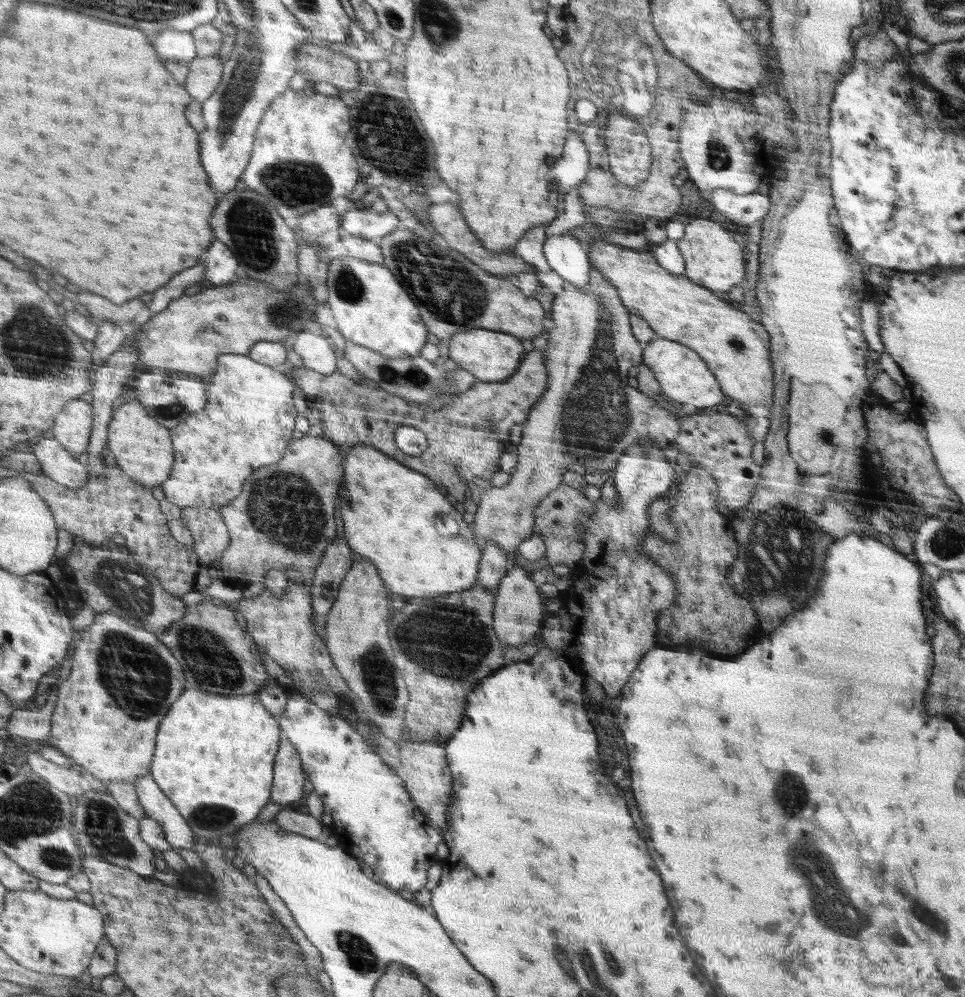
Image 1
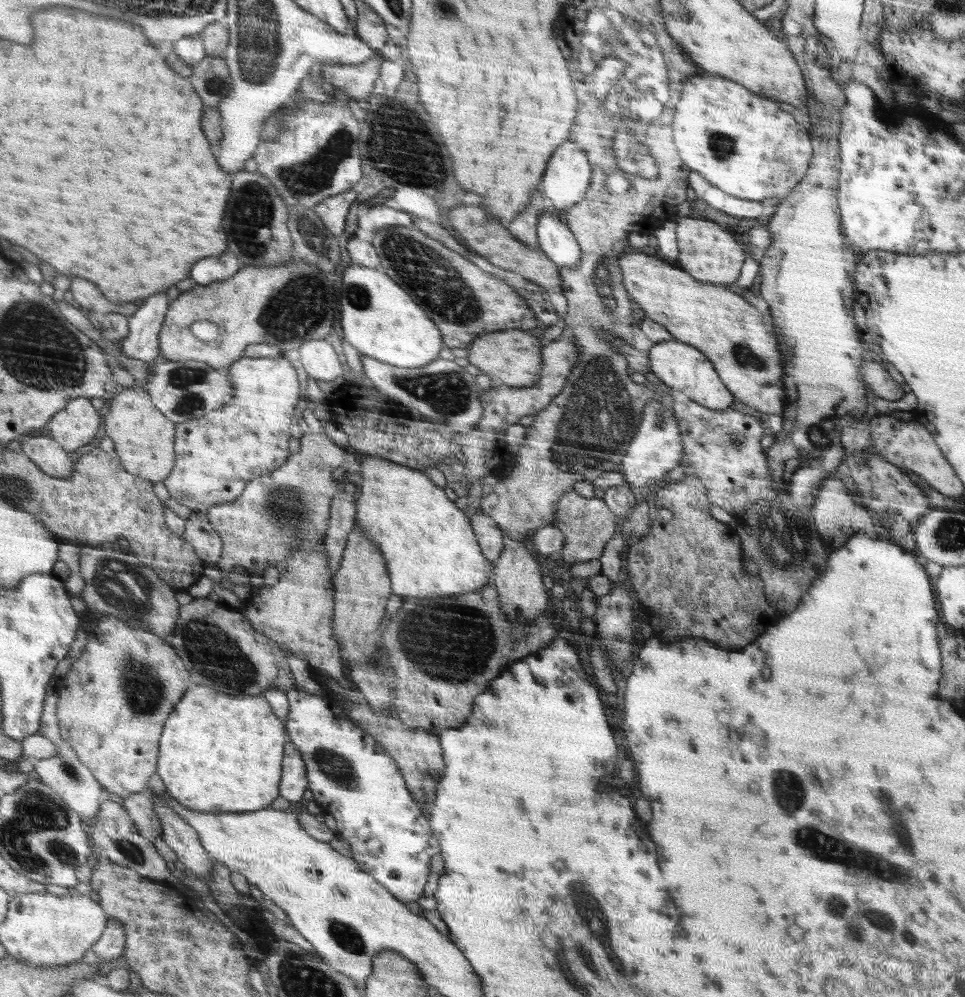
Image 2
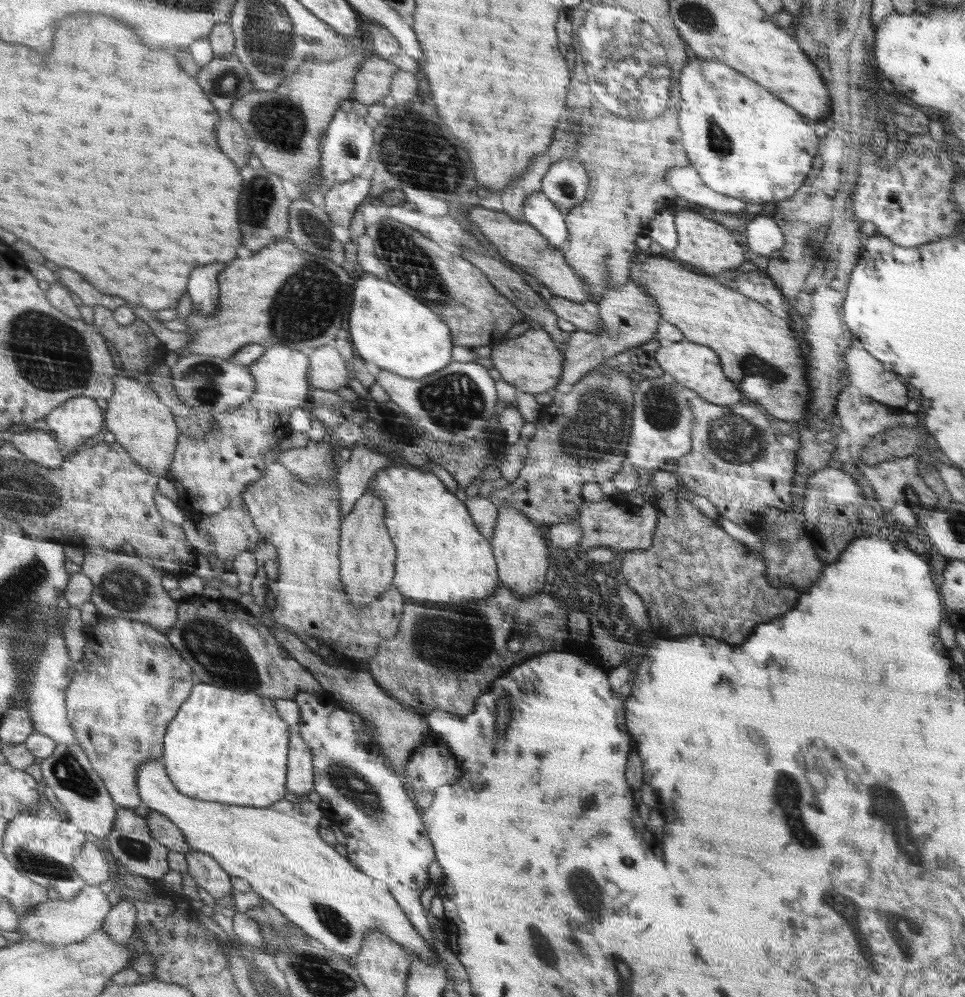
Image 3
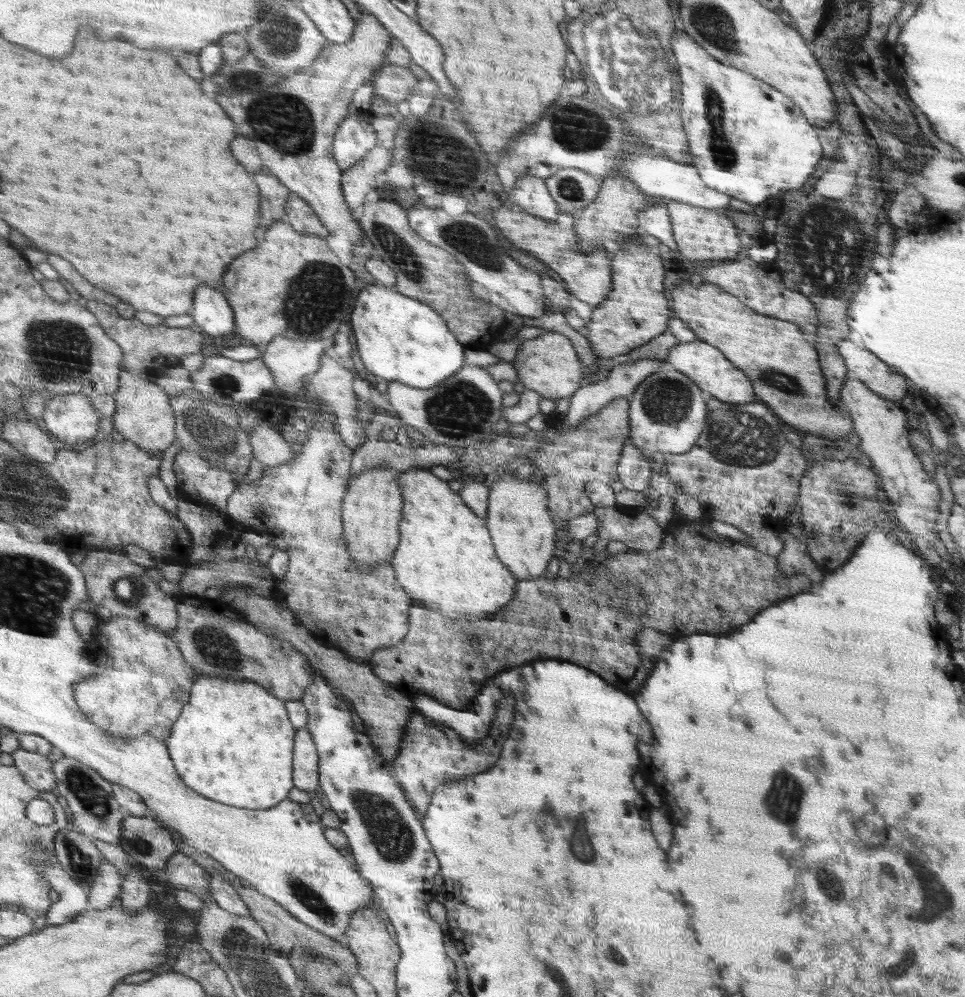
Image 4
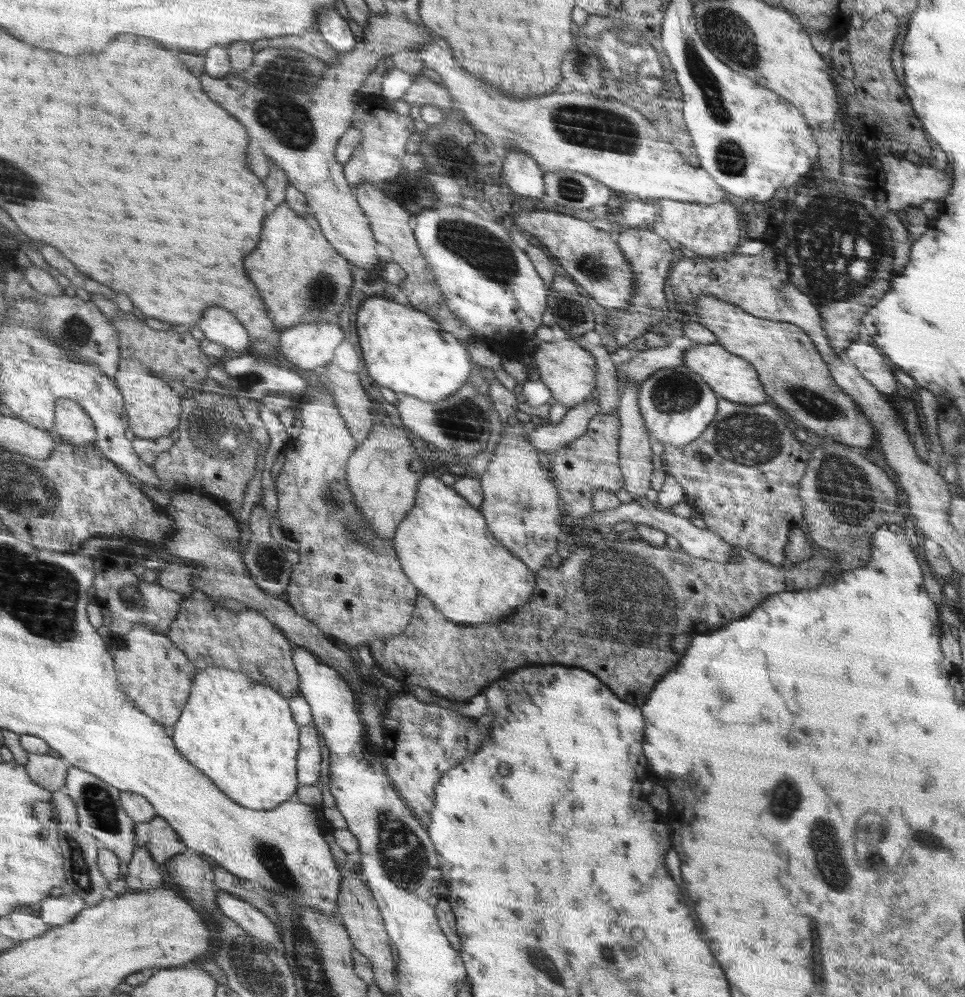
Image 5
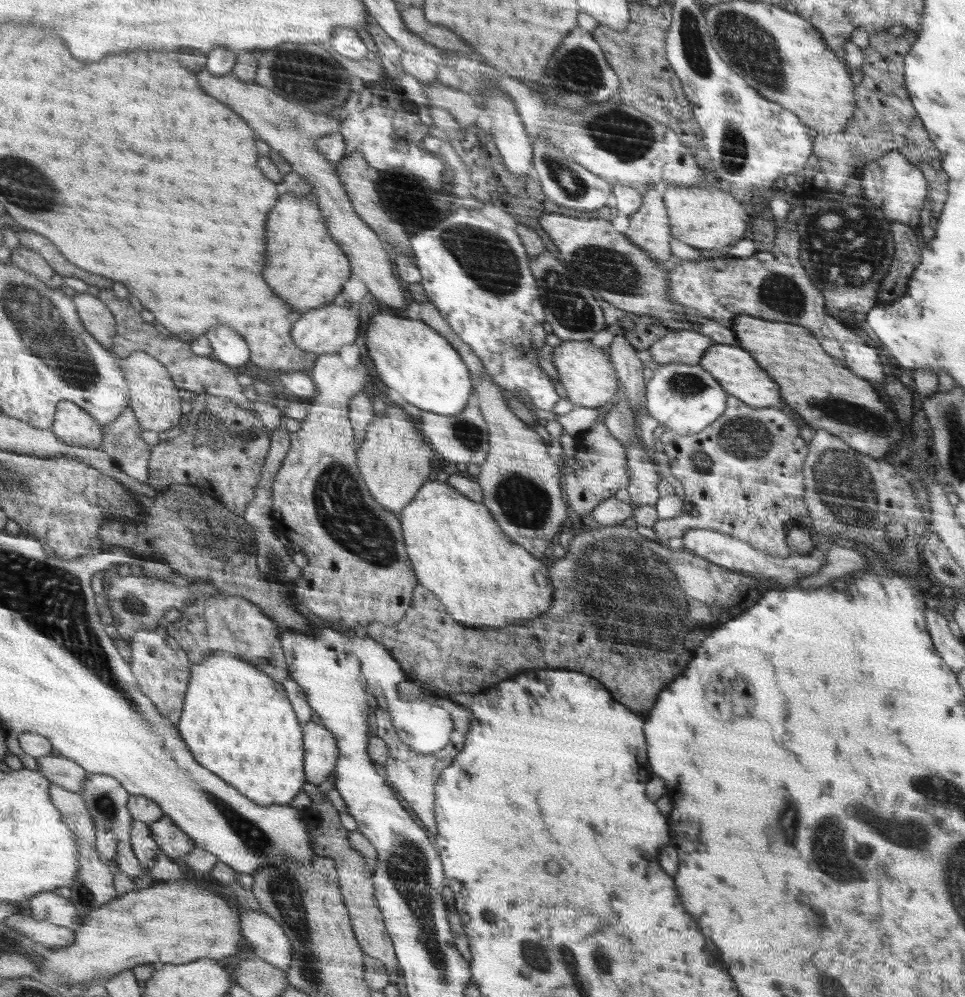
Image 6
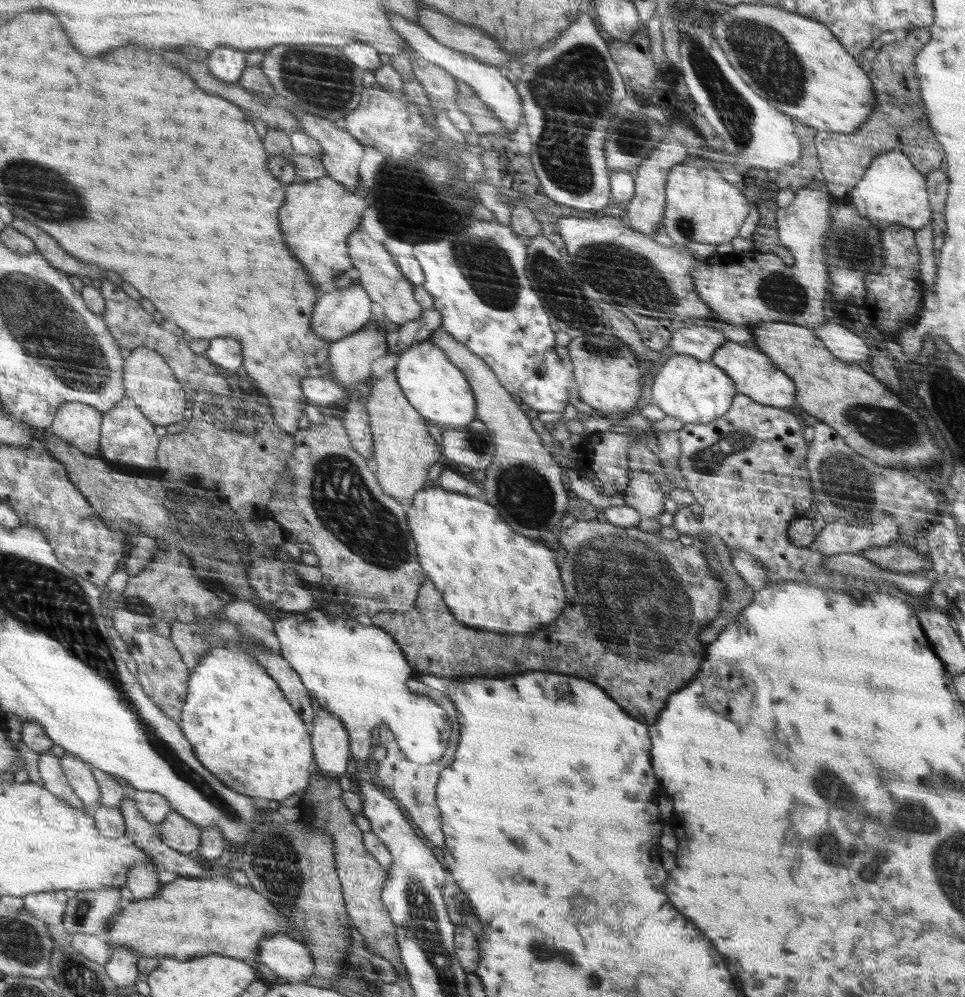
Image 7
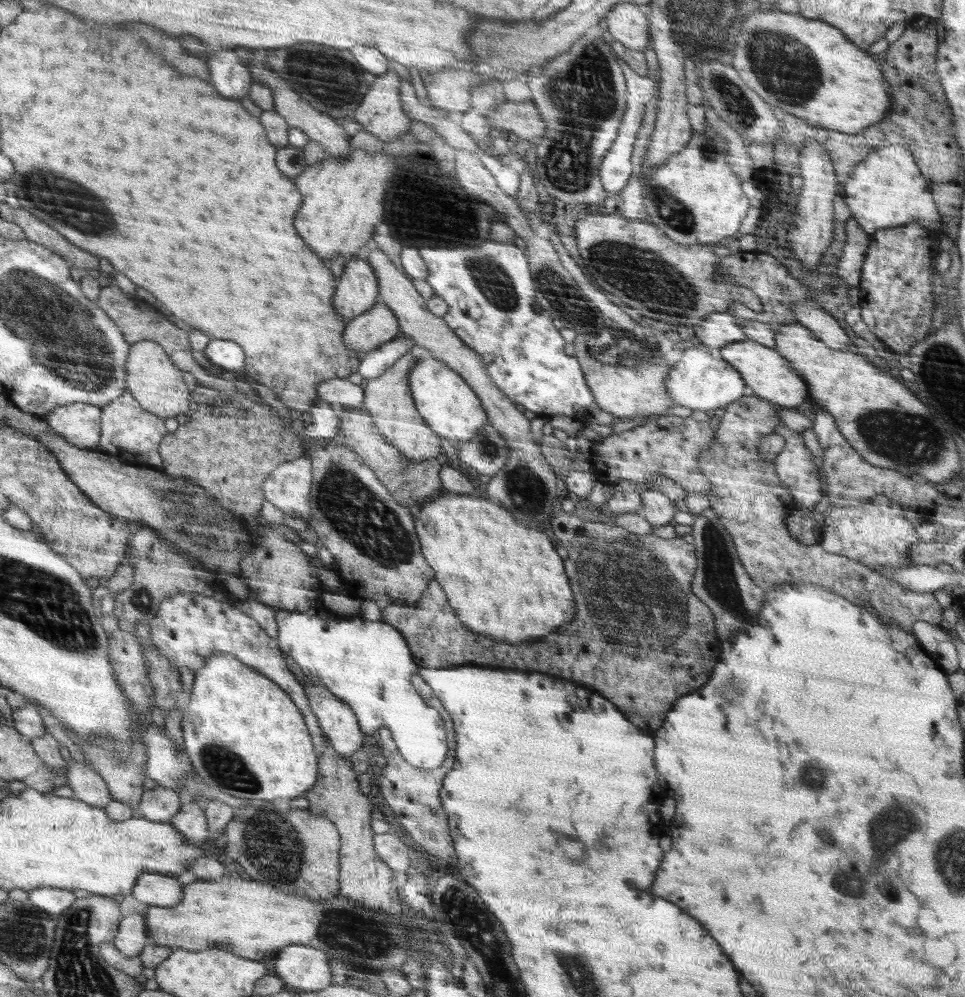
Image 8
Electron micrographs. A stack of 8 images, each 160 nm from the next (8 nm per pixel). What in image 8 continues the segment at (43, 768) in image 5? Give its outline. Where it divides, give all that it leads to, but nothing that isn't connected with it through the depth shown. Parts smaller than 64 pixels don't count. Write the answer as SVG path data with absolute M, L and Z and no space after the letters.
M75 761L70 766L69 773L70 787L75 792L75 796L80 800L100 808L106 808L115 800L106 780L90 765Z

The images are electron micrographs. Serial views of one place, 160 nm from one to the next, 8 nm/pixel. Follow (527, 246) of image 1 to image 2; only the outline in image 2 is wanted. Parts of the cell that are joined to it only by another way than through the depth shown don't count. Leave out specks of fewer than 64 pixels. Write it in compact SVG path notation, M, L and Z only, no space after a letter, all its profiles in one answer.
M536 190L532 193L532 199L530 199L528 207L509 224L508 231L520 243L528 245L530 248L539 248L536 228L538 228L538 222L543 212L546 212L545 203L542 194L539 190Z

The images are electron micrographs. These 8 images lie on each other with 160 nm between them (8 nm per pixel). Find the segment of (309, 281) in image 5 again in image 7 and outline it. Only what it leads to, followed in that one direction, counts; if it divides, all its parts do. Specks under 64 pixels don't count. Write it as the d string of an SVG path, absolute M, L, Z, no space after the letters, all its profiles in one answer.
M324 177L308 183L294 183L288 186L286 202L278 212L280 230L286 240L288 250L310 276L310 282L316 290L322 284L332 282L344 270L352 268L350 250L347 248L349 236L360 228L360 216L368 208L366 192L370 196L370 188L358 184L356 191L348 191L338 181L331 177Z

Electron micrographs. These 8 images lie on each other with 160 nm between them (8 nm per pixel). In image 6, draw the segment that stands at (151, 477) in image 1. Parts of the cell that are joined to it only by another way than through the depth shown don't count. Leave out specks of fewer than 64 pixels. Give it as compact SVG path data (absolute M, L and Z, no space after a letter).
M136 352L128 358L121 359L120 366L124 368L132 389L132 408L135 409L144 428L140 432L140 437L150 446L157 447L161 443L161 433L172 430L183 422L182 404L185 400L180 396L181 388L178 388L168 367L147 352Z

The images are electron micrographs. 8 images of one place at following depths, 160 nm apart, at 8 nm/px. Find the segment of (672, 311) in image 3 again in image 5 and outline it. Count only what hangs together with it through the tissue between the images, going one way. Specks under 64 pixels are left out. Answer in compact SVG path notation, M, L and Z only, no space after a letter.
M700 295L699 299L694 308L698 322L712 331L716 343L754 365L767 395L788 413L789 418L802 422L800 428L812 430L829 441L850 447L862 446L862 450L874 442L875 429L871 421L863 415L855 400L835 383L827 361L802 328L790 322L753 316L718 297Z

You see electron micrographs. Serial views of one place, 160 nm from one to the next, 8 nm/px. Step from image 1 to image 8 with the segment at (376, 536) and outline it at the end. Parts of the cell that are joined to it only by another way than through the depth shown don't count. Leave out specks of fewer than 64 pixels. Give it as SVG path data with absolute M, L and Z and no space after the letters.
M450 491L440 492L438 495L427 499L421 505L421 509L416 515L416 532L420 532L420 544L424 544L424 556L427 557L427 563L435 569L436 581L443 587L443 591L448 595L448 600L451 601L451 607L455 608L456 616L460 620L464 620L464 624L468 624L468 628L472 628L474 632L484 632L490 636L496 636L500 640L506 642L522 642L522 640L532 640L532 638L540 638L546 634L554 634L558 627L570 622L576 614L574 608L574 593L568 586L568 578L564 574L564 566L562 566L562 558L556 554L550 538L544 532L538 530L528 530L520 524L514 522L514 518L495 501L490 501L483 494L463 495L451 493Z

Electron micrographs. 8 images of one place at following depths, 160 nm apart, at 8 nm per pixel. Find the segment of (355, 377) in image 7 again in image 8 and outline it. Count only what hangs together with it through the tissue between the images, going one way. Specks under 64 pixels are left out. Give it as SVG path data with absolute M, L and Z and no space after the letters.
M378 301L366 313L352 319L343 332L343 344L353 348L360 359L367 352L383 346L384 343L396 338L400 332L396 314L388 305Z

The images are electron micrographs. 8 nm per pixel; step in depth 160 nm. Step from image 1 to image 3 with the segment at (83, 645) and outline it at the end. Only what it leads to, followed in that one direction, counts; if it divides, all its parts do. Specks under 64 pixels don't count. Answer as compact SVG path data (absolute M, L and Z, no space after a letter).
M124 614L96 625L85 652L86 658L78 662L78 674L67 692L70 721L79 744L89 754L114 800L122 807L134 809L144 804L136 780L139 770L149 760L163 758L170 722L176 720L182 704L190 698L200 680L168 634L148 623L132 623Z

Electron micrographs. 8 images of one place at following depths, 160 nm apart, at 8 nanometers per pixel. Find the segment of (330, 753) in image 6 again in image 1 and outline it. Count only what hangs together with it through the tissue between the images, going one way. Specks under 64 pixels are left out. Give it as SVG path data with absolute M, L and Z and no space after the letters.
M284 737L276 755L275 787L272 788L272 802L285 808L304 794L305 775L301 760L294 745Z

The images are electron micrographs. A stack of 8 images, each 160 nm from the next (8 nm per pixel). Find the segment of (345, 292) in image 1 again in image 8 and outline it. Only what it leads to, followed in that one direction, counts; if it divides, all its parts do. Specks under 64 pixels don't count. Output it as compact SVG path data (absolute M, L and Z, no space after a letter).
M419 351L415 367L410 374L411 395L415 399L415 407L427 424L439 432L452 445L467 443L474 439L487 422L487 411L478 394L470 390L467 383L452 367L433 357L429 351Z

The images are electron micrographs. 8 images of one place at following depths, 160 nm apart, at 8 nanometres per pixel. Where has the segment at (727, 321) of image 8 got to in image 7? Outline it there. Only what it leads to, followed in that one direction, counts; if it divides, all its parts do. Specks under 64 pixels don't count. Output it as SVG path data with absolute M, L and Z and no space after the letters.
M683 325L676 329L668 341L668 348L675 355L689 354L698 360L710 361L717 348L720 348L727 338L712 327L701 325Z

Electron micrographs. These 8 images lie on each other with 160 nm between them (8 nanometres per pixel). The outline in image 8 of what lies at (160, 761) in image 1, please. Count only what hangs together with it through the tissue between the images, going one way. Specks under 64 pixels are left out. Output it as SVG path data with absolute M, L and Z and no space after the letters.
M216 652L206 668L196 674L196 686L191 692L183 727L188 738L188 761L209 788L230 795L240 804L246 800L297 798L296 794L314 787L319 778L316 774L319 760L314 754L304 716L290 694L271 678L228 653Z

